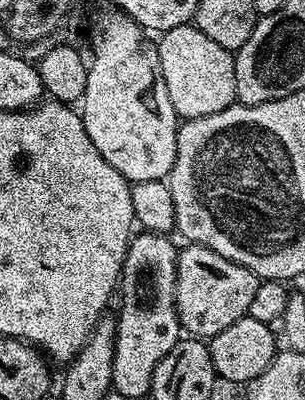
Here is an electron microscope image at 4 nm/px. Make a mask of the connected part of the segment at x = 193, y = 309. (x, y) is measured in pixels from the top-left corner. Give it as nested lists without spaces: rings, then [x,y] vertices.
[[[193,243],[183,247],[178,249],[179,260],[175,264],[175,309],[182,331],[195,338],[210,338],[221,334],[225,326],[233,326],[233,322],[247,315],[249,306],[253,306],[253,294],[257,294],[261,281],[253,274],[253,270],[237,262],[229,262],[229,258],[221,258],[217,250]]]

